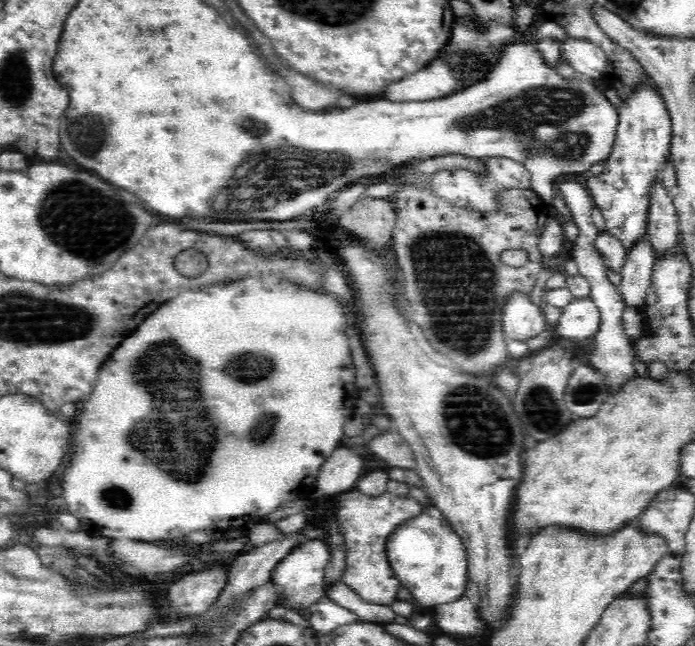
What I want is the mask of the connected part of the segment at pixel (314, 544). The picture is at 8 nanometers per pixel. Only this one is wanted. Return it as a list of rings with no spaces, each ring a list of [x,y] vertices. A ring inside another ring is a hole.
[[[323,538],[311,539],[296,547],[276,568],[271,576],[284,589],[286,604],[292,609],[306,611],[312,603],[319,602],[322,595],[321,581],[326,566],[333,559],[333,547]]]

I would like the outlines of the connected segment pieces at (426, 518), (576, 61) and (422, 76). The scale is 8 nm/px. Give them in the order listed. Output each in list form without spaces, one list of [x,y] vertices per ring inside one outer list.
[[[434,506],[423,509],[418,519],[413,519],[389,537],[387,558],[404,588],[414,594],[424,606],[452,604],[464,598],[466,590],[466,553],[458,535]]]
[[[566,39],[561,42],[563,60],[570,64],[576,75],[605,79],[609,74],[609,60],[605,52],[586,39]]]
[[[438,58],[401,83],[393,84],[389,92],[386,92],[385,98],[408,102],[440,100],[454,94],[456,84],[458,80],[452,72],[452,64]]]

